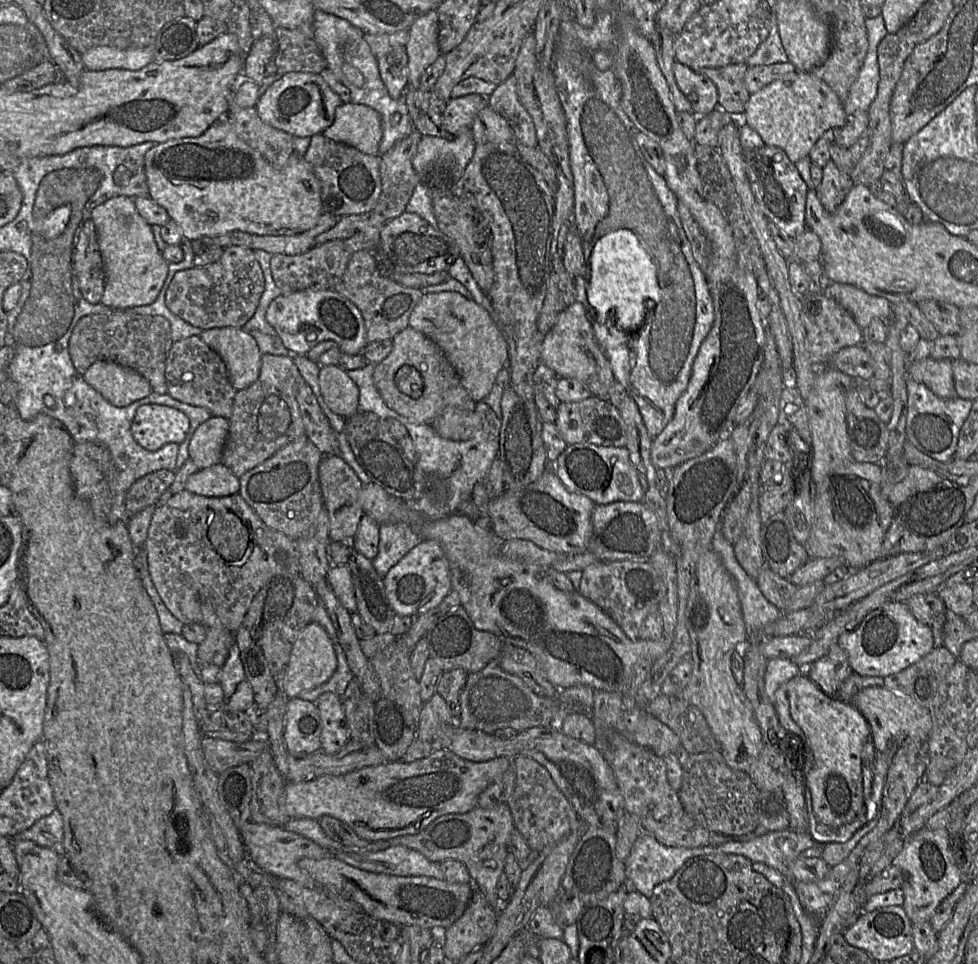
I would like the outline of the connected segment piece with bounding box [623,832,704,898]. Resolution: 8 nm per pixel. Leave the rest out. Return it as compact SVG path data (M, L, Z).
M644 832L637 838L623 862L626 880L636 892L650 898L656 885L669 880L686 860L702 854L704 851L701 848L665 845L653 835Z

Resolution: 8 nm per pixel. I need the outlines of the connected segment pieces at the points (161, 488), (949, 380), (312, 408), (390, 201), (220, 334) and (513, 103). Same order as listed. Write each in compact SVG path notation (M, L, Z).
M162 469L136 480L125 497L127 520L147 507L155 505L174 479L174 471Z
M932 357L910 361L908 376L925 384L934 394L942 399L957 397L953 377L952 360Z
M303 380L297 390L299 406L305 436L319 449L323 456L339 456L336 432L319 407L318 400L311 387Z
M416 130L400 140L386 154L381 155L382 190L373 209L368 212L385 221L405 213L415 187L422 182L412 165L413 156L422 134Z
M243 328L203 330L199 338L223 360L236 391L251 386L259 377L262 354L256 340Z
M514 74L497 85L494 92L487 97L487 103L488 107L509 123L516 142L529 147L538 147L535 125L519 100Z

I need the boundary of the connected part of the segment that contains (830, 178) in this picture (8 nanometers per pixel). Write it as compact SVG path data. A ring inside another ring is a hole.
M833 161L823 166L821 182L816 187L817 196L826 211L832 213L854 186L850 175L842 173Z

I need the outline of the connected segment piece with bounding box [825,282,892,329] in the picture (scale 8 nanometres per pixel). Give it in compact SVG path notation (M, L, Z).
M832 282L825 288L825 294L846 309L862 329L874 318L883 319L892 315L892 304L887 299L868 294L850 284Z

